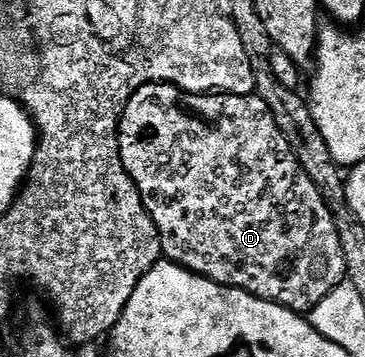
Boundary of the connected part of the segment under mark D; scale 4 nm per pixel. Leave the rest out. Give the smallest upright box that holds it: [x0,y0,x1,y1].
[118,83,346,315]

